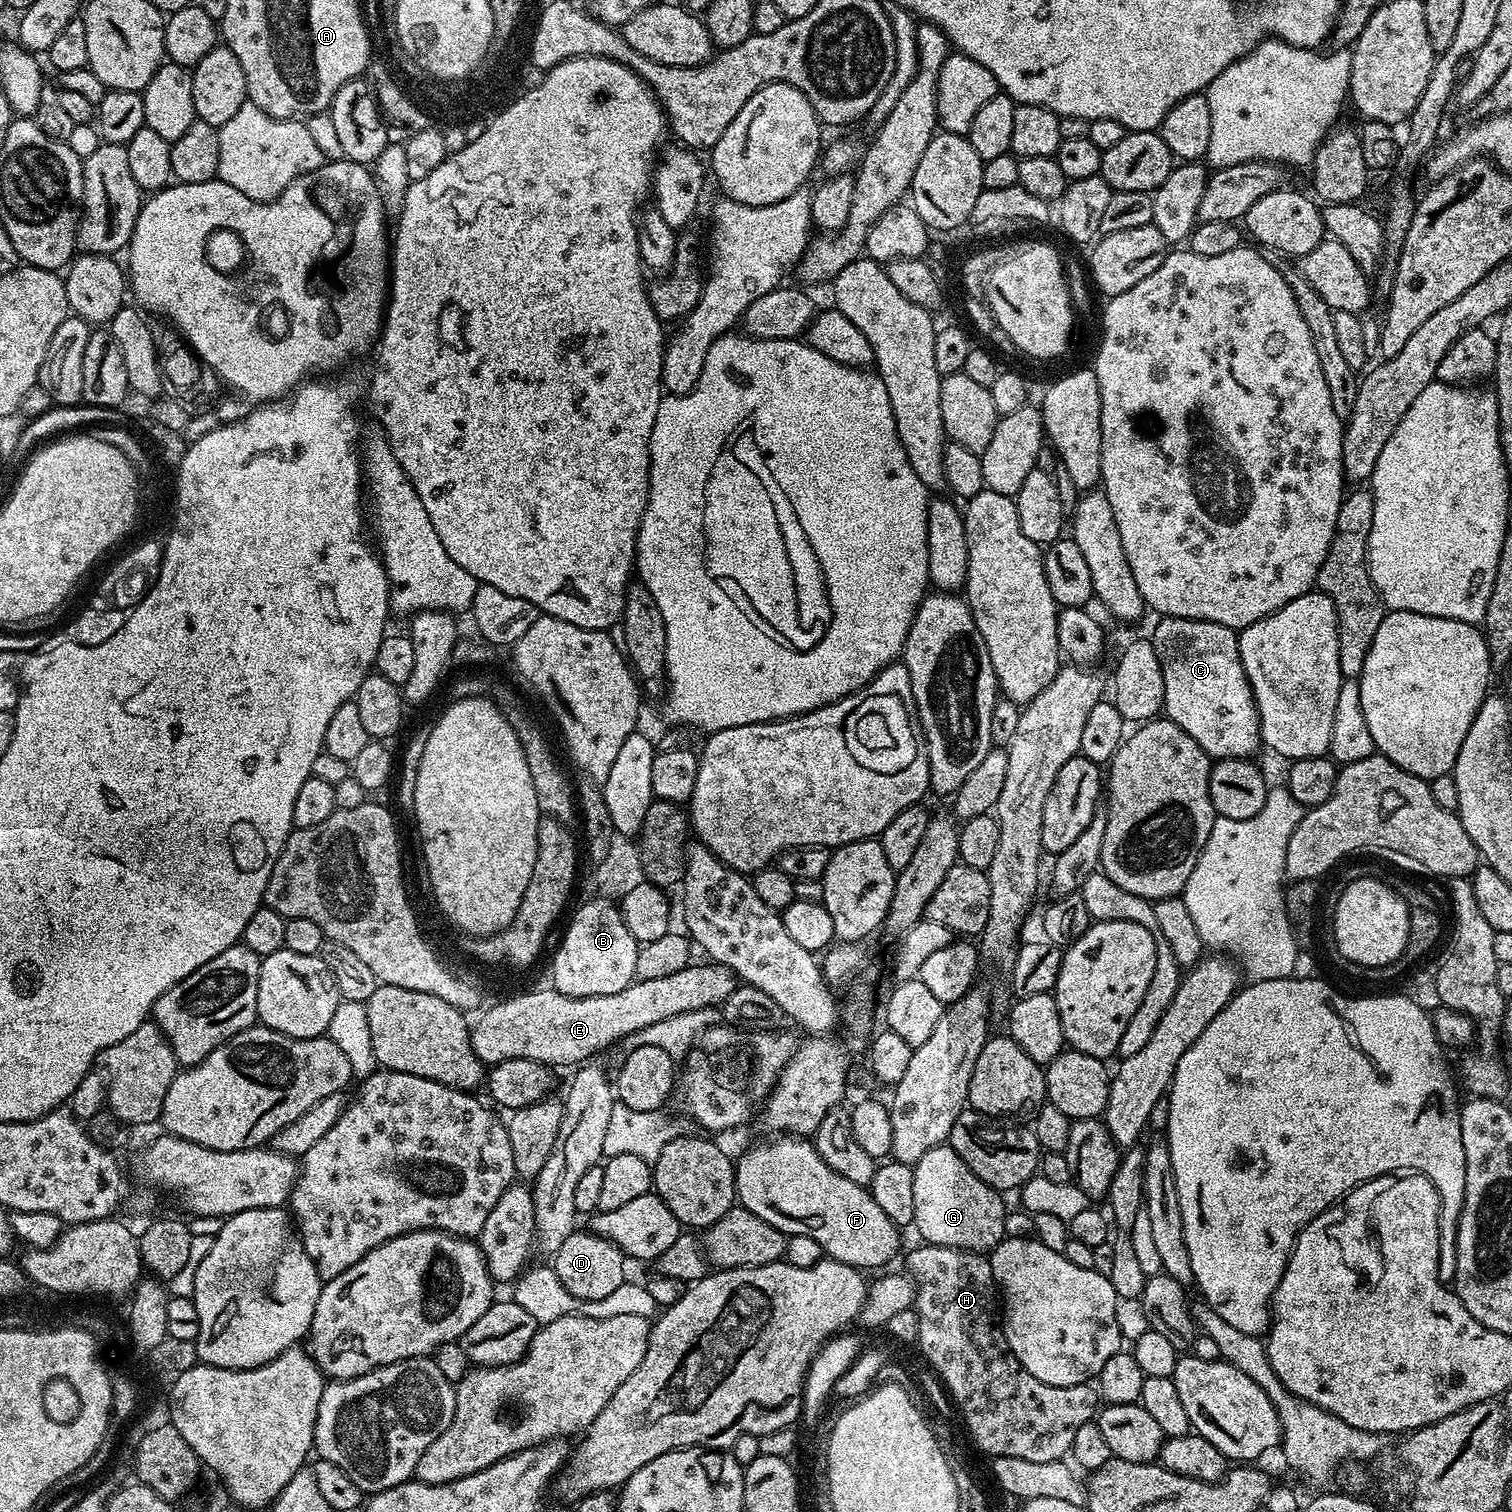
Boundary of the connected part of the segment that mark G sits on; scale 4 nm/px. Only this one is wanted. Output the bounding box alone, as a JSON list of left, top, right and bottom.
[912,1143,1005,1253]

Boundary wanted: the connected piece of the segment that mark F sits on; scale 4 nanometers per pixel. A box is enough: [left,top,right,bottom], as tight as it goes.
[734,1134,901,1270]

